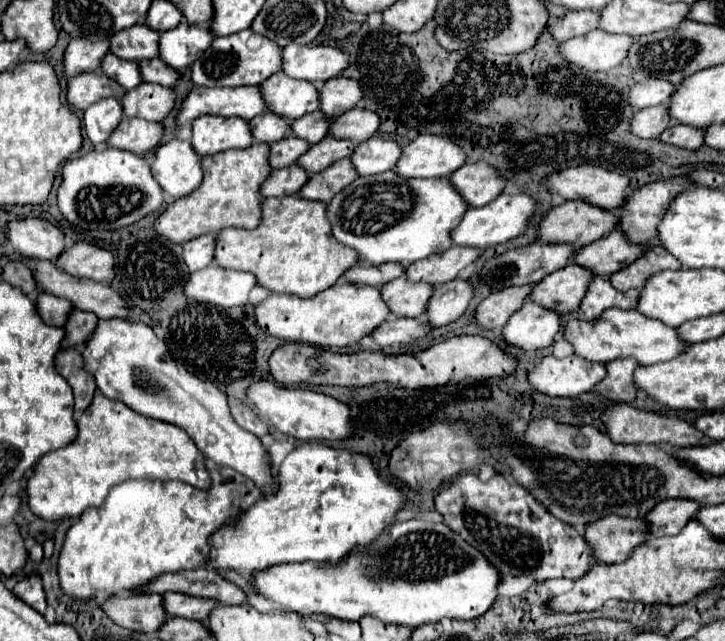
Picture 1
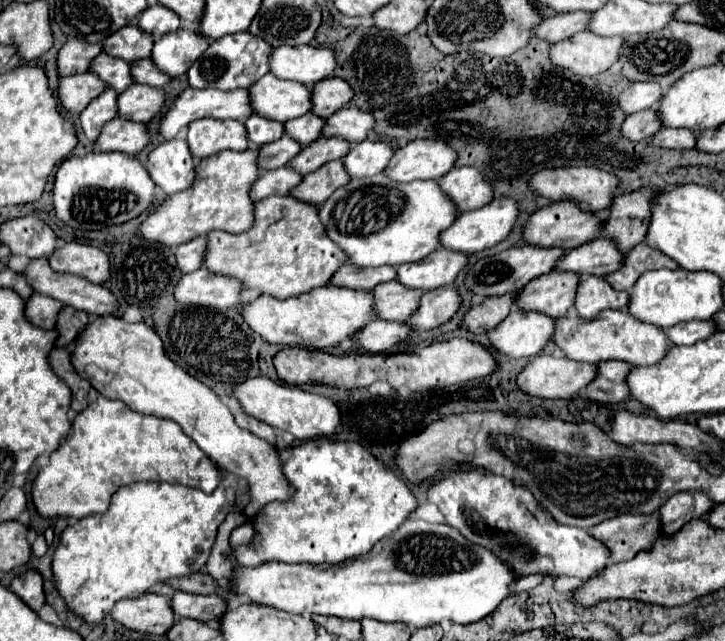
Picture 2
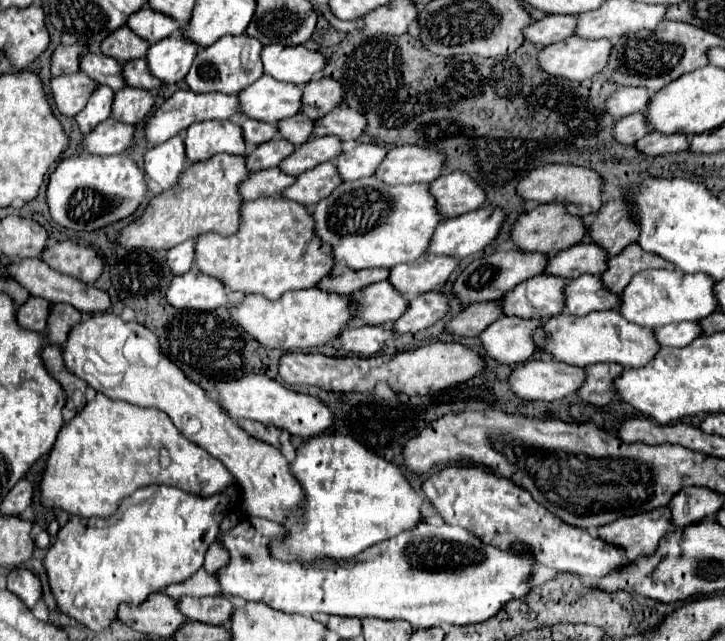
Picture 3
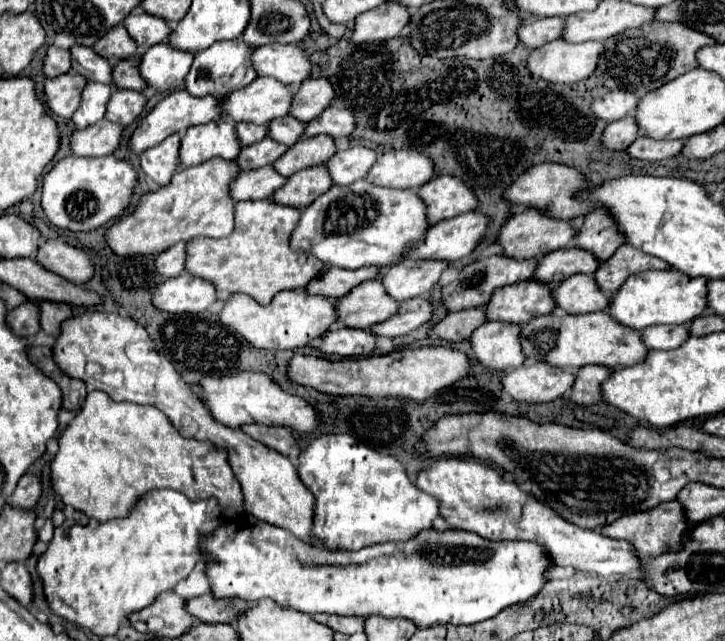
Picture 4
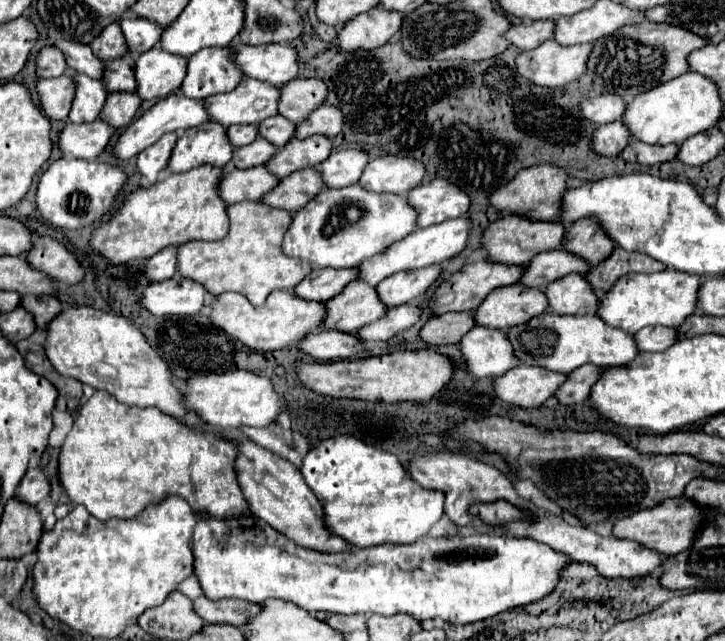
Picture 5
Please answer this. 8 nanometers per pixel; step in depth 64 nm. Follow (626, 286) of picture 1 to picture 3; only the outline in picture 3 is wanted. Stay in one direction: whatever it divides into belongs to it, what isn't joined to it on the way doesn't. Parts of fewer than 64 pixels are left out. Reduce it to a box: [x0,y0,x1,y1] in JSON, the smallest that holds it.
[600,244,674,294]

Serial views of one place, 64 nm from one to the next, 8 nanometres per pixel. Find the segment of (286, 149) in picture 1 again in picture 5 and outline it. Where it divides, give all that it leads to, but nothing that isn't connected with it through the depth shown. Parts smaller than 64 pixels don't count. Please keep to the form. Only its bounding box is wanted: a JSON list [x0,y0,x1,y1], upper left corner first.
[232,138,276,168]

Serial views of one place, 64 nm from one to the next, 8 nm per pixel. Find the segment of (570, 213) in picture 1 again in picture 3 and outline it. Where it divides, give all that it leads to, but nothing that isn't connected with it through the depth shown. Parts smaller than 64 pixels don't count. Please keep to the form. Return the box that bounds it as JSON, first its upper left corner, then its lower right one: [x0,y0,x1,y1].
[510,204,586,256]

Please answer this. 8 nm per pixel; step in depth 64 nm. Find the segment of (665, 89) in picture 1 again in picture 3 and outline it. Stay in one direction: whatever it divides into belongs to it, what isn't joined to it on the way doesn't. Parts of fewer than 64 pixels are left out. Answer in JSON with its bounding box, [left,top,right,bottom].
[604,88,650,118]

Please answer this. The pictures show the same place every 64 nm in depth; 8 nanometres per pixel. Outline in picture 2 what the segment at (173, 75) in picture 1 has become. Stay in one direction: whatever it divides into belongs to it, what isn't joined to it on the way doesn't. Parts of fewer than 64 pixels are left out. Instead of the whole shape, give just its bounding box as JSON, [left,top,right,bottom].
[130,58,170,88]

